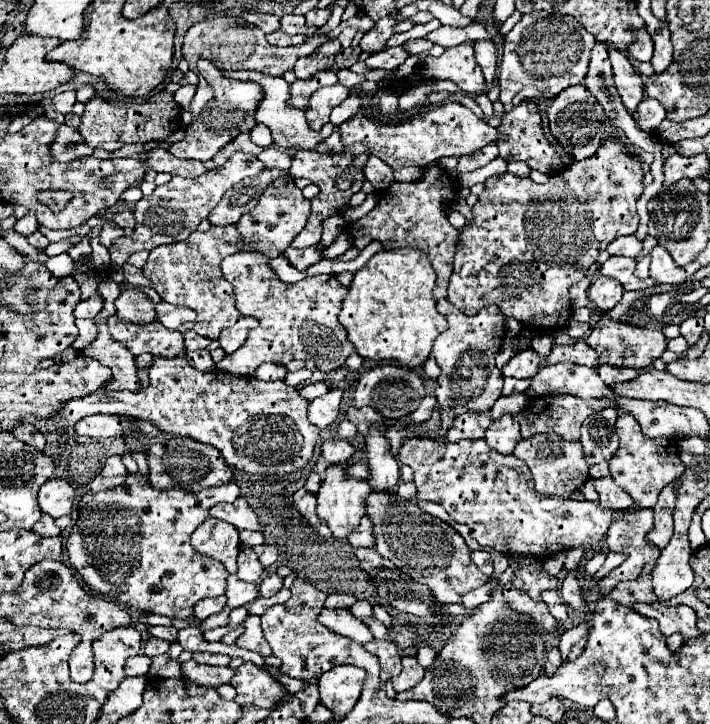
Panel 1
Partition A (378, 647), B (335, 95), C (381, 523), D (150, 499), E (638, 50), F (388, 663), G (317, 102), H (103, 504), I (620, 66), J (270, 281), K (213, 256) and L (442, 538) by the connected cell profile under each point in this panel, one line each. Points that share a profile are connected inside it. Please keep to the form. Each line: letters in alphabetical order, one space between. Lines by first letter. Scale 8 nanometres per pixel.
A F
B G
C L
D H
E
I
J
K

